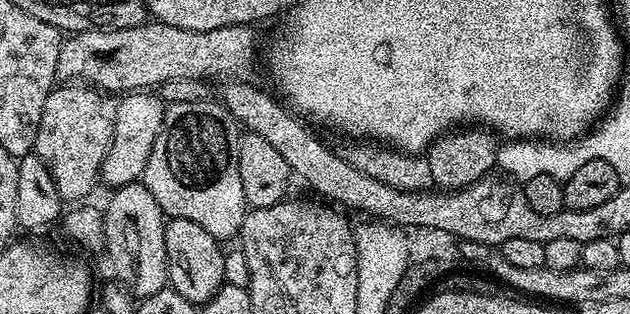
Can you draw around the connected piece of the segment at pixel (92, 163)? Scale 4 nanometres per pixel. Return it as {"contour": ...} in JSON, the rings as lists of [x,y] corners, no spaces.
{"contour":[[[56,85],[53,86],[51,93],[46,97],[46,105],[42,109],[42,125],[38,125],[38,137],[36,138],[36,150],[35,155],[41,159],[44,164],[50,169],[50,173],[54,177],[54,185],[58,185],[58,193],[61,200],[68,201],[68,199],[76,199],[72,201],[84,201],[88,194],[95,189],[96,183],[101,182],[100,166],[102,161],[106,157],[106,153],[110,149],[110,141],[112,140],[112,115],[104,108],[101,92],[87,86],[87,85]]]}

